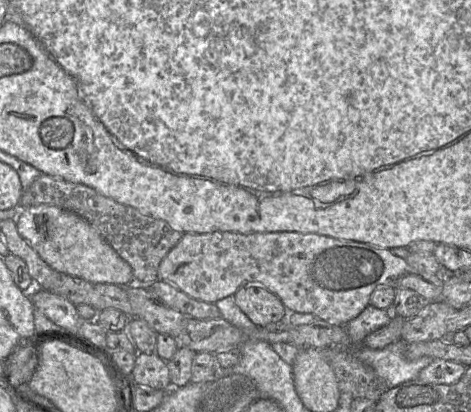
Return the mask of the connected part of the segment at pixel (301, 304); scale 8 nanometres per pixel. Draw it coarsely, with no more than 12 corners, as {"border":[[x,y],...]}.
{"border":[[317,233],[183,234],[158,279],[210,303],[248,283],[345,325],[378,287],[444,273]]}

